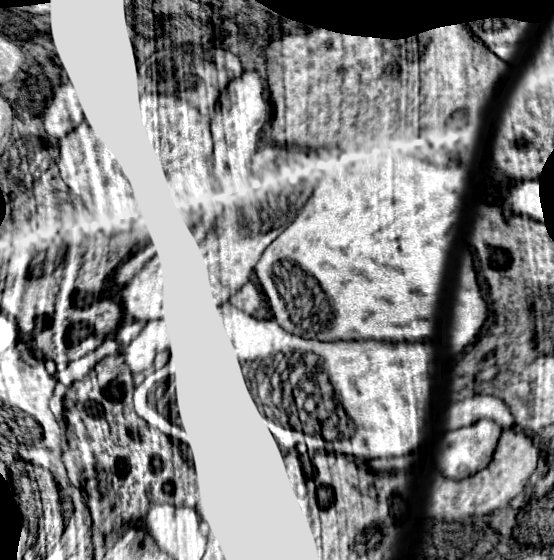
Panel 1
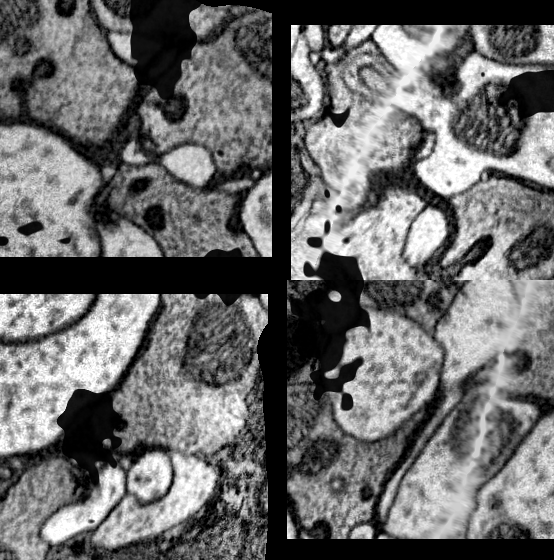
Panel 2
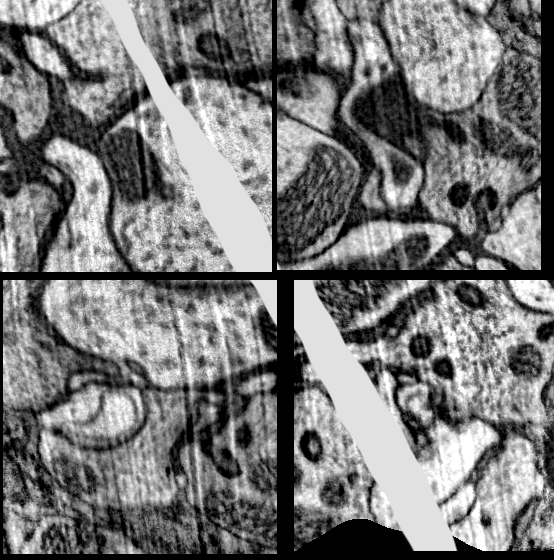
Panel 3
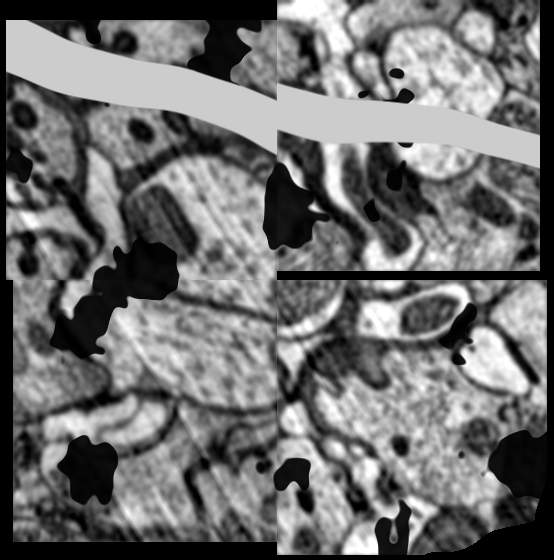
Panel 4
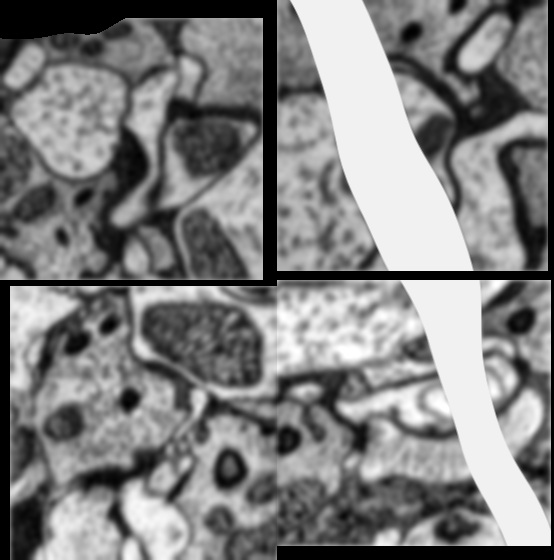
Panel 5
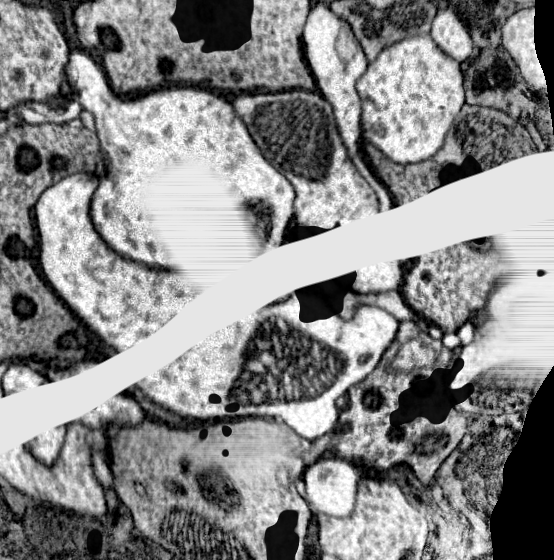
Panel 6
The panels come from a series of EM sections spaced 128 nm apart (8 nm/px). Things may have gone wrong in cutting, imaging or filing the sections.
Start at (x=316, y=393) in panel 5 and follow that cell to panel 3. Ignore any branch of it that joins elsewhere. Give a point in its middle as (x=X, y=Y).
(x=263, y=381)

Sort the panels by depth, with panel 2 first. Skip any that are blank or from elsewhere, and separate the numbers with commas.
2, 6, 1, 5, 3, 4

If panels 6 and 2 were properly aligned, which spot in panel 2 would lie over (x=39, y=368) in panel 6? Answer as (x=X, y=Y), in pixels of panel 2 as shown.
(x=134, y=459)

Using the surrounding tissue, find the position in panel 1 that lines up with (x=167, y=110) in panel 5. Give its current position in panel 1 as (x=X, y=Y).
(x=256, y=154)

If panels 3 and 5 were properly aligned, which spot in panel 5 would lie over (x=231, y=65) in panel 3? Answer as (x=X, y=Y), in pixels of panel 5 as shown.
(x=288, y=84)

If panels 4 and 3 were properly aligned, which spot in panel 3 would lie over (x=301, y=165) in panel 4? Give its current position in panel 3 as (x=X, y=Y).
(x=302, y=102)

